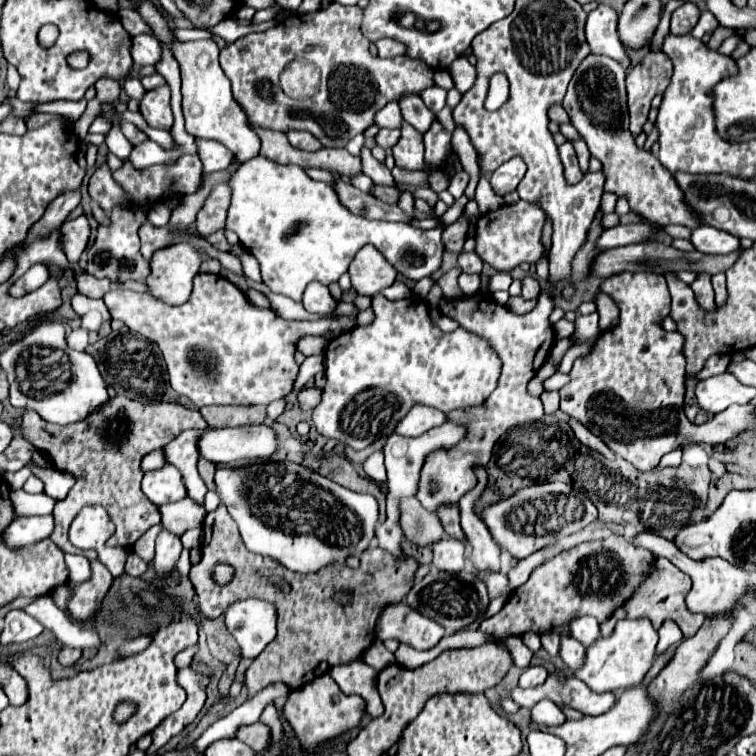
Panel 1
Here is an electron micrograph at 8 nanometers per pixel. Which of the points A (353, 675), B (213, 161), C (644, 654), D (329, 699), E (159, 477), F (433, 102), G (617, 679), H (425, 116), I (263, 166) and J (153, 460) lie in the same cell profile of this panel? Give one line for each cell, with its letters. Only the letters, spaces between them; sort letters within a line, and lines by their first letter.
A
B
C G
D
E
F
H
I
J

